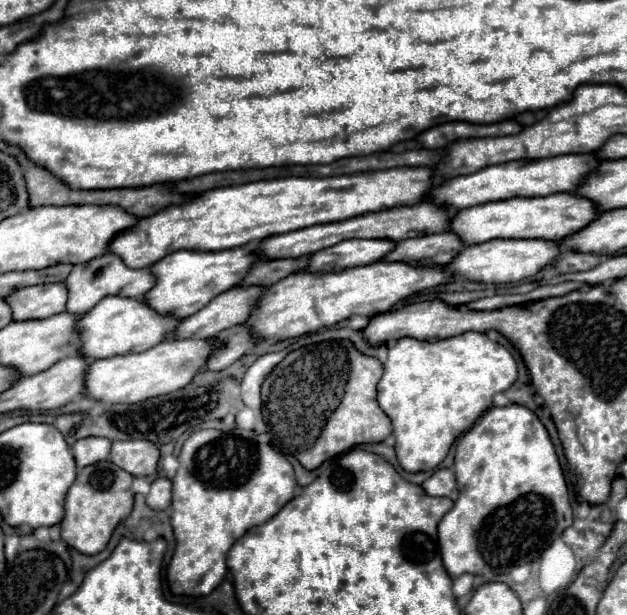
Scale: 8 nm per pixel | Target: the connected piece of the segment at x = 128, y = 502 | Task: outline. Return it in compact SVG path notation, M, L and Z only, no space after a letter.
M110 460L82 468L76 482L66 494L66 516L62 520L62 540L82 554L98 554L106 548L114 528L130 516L134 506L132 492L134 476L128 476L122 468L116 468Z

